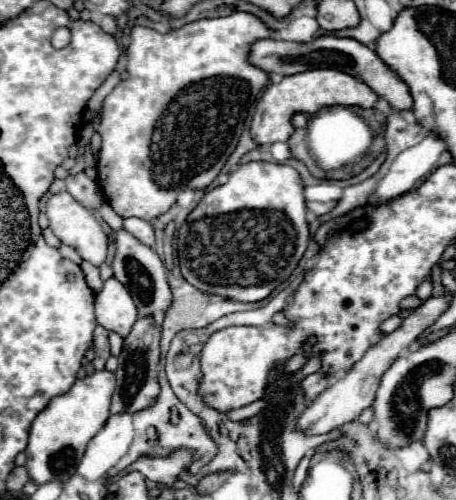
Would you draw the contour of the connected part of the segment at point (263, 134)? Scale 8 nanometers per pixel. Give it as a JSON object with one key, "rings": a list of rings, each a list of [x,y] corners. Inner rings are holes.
{"rings":[[[310,69],[298,75],[284,77],[278,85],[270,85],[264,89],[252,117],[250,133],[258,145],[286,141],[294,131],[290,123],[294,113],[316,113],[320,107],[332,107],[332,105],[348,105],[348,107],[356,105],[356,107],[368,109],[368,107],[374,107],[376,101],[378,101],[378,95],[374,95],[374,91],[366,87],[366,83],[362,83],[360,79],[354,79],[352,75],[346,75],[334,69]]]}

